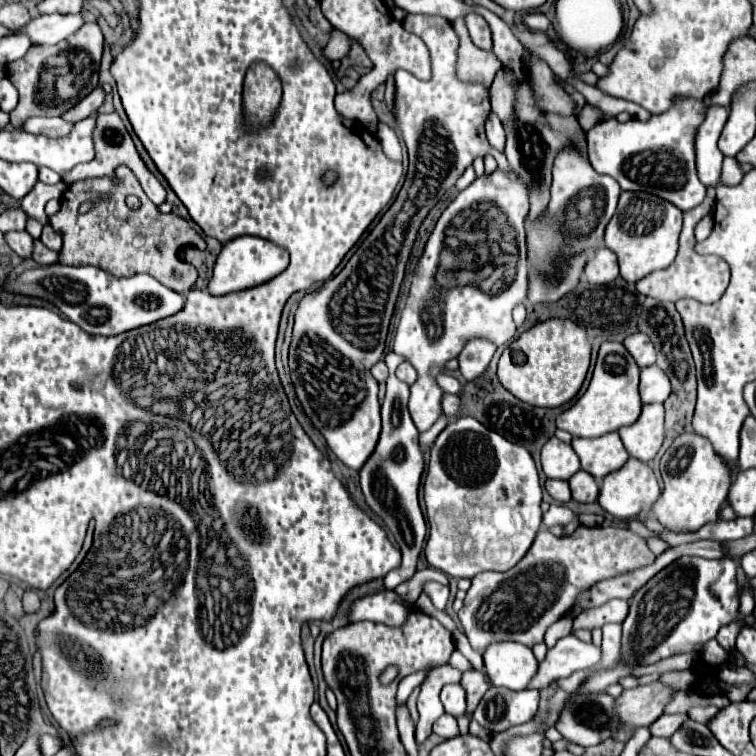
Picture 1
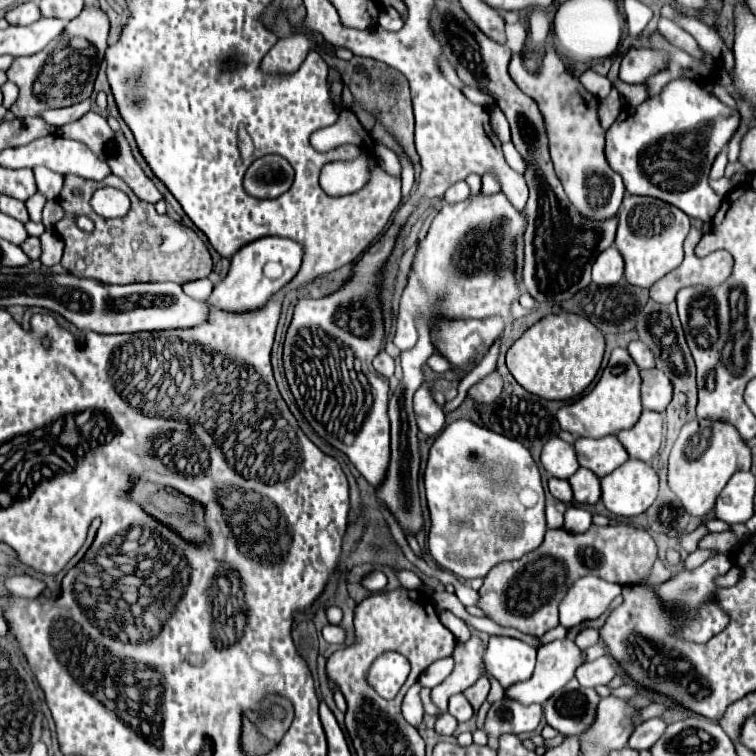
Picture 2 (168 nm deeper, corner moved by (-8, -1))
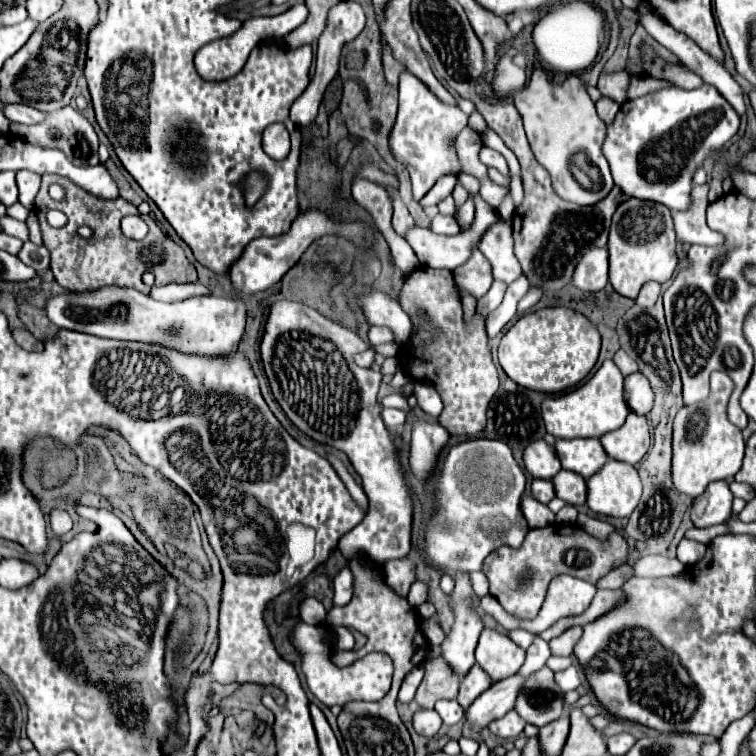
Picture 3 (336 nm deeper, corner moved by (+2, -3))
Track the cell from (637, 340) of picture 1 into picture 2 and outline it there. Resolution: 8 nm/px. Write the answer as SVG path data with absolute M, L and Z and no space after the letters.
M640 340L630 342L628 352L630 352L630 356L634 358L634 362L640 368L654 368L656 366L656 358L654 358L654 354L648 350L648 346L644 342L640 342Z

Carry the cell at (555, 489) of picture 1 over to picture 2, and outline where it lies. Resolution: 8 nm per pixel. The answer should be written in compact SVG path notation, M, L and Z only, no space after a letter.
M550 478L548 480L548 490L552 492L552 496L560 502L572 502L572 486L568 480L560 480L560 478Z

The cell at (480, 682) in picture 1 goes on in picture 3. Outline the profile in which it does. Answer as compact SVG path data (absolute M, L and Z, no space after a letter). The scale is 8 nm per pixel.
M474 664L472 670L464 676L462 686L460 686L460 694L458 694L458 702L468 708L468 704L472 704L472 700L476 700L476 696L480 696L484 690L488 690L492 686L492 678L478 666Z

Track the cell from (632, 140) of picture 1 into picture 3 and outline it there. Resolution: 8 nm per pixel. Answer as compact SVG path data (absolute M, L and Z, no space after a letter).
M702 84L694 90L684 90L678 86L668 86L658 92L646 94L636 100L622 104L612 126L608 126L608 138L604 142L604 156L610 164L614 184L622 188L624 194L652 200L668 206L670 210L686 210L690 206L692 174L702 166L704 158L714 150L724 148L726 142L738 132L740 118L728 100L710 84Z

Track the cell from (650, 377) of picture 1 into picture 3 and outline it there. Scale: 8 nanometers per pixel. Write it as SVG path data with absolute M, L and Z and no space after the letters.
M634 372L632 376L624 378L624 398L632 412L648 414L654 402L654 392L644 374Z

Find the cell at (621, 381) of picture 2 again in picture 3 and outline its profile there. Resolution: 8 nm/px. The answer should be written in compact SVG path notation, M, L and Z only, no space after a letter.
M604 360L598 372L580 388L554 398L546 398L542 402L542 420L546 432L554 438L600 438L602 434L620 428L630 412L622 394L622 382L624 376L614 366L614 362Z

